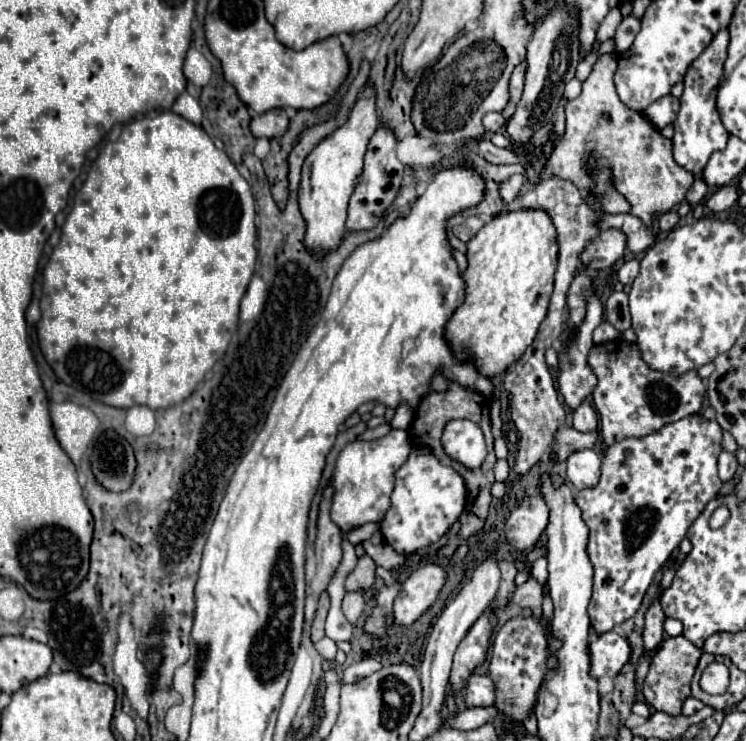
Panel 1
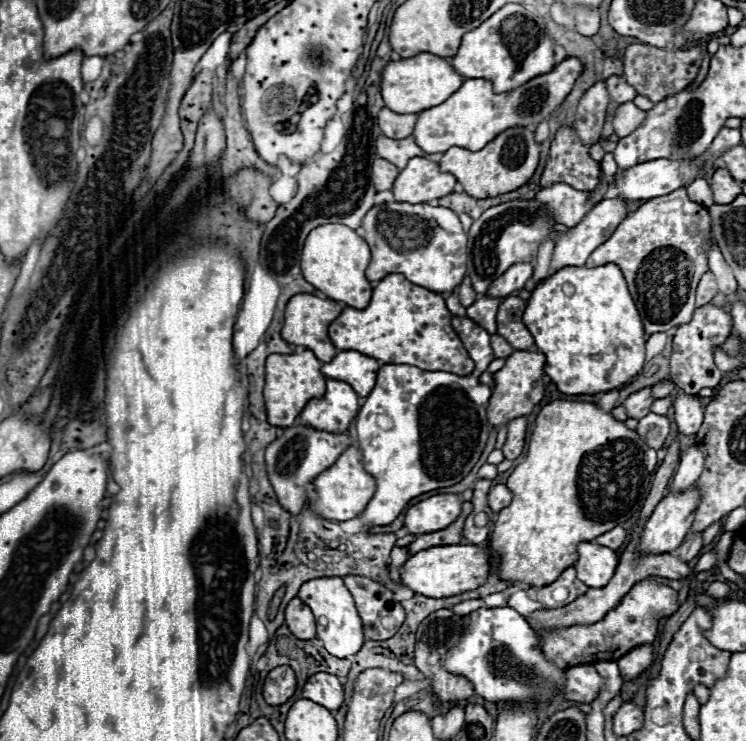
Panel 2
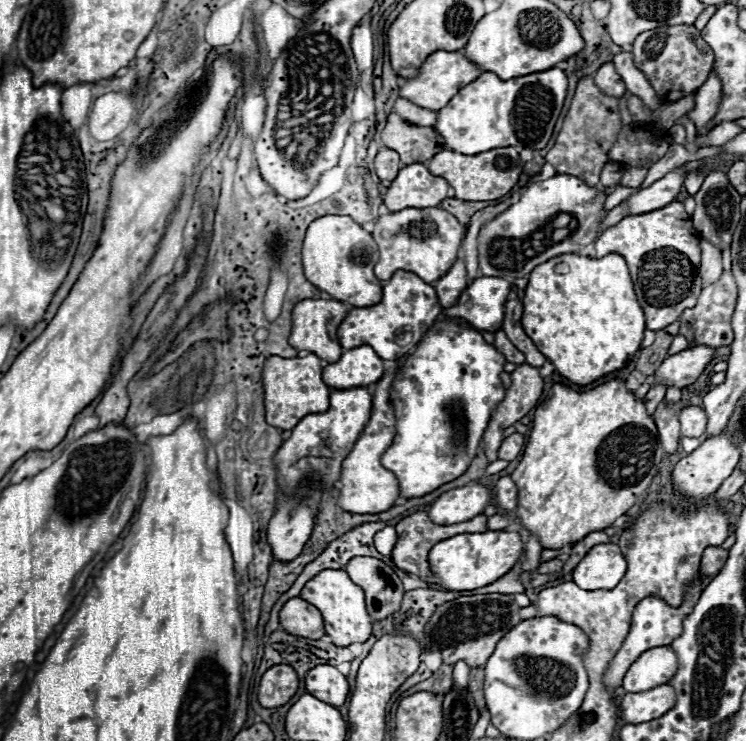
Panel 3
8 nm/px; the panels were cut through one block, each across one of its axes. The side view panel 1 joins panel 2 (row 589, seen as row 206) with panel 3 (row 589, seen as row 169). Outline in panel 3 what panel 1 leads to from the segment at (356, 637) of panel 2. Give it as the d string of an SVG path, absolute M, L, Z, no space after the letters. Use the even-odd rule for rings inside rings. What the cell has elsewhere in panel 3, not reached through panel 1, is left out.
M322 570L310 582L306 582L300 598L306 598L306 602L318 606L324 616L326 634L336 646L350 646L352 642L366 642L370 638L372 618L364 606L364 592L358 584L350 582L346 570Z

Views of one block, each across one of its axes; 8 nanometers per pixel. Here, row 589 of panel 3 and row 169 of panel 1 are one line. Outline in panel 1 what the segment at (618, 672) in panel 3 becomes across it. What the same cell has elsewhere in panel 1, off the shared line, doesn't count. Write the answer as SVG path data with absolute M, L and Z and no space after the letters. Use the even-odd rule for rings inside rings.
M728 30L718 32L718 36L712 40L712 44L694 60L694 66L688 70L684 78L684 94L680 98L680 112L674 122L674 160L682 164L688 172L692 172L696 178L702 176L704 166L708 164L712 152L726 148L728 144L728 132L720 122L718 110L716 110L716 94L718 94L718 84L724 76L724 62L728 58L728 44L730 44L730 34Z

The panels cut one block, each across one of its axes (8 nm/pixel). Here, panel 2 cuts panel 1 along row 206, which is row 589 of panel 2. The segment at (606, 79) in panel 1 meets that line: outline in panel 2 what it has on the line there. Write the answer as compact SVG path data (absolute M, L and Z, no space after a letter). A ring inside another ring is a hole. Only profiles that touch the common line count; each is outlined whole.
M652 578L636 582L634 588L620 600L620 606L610 610L608 616L604 616L604 620L590 626L572 626L544 634L542 652L550 662L554 662L561 669L600 660L620 660L630 650L652 644L656 640L660 620L678 610L676 598L676 590L656 584L652 582Z

